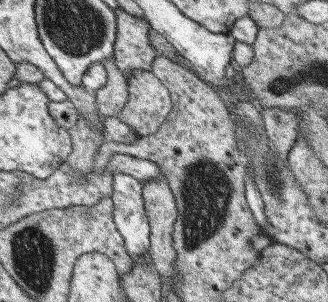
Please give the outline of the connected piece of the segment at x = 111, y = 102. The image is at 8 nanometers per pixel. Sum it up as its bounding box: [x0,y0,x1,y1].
[96,56,128,120]

